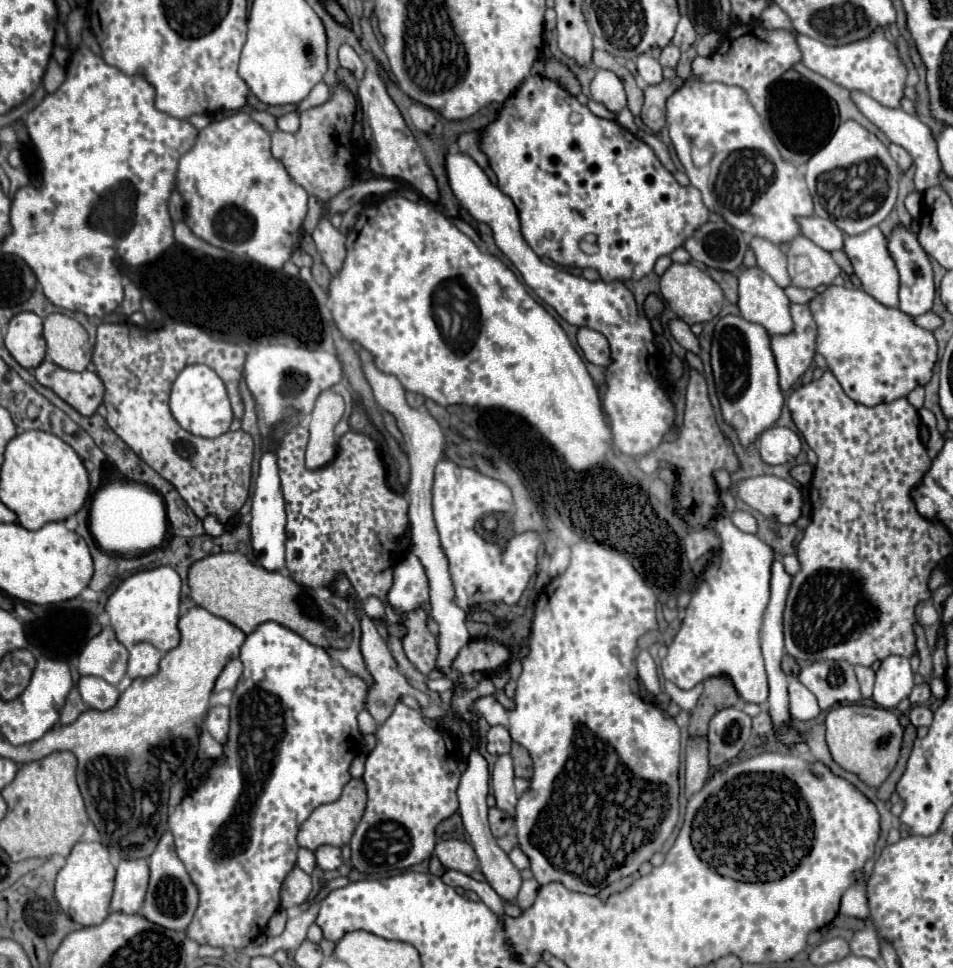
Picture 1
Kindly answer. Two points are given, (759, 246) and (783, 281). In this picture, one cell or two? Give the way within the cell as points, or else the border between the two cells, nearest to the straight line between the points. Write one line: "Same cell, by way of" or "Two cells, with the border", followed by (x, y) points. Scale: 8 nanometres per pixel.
Same cell, by way of (772, 264)

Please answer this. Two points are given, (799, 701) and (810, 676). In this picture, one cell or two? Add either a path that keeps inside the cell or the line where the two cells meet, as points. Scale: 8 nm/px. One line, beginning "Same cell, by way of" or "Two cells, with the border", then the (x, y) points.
Two cells, with the border (795, 676), (800, 680), (800, 683), (802, 683), (802, 685), (805, 685), (816, 696), (816, 699), (818, 700), (818, 705), (820, 706), (822, 713)

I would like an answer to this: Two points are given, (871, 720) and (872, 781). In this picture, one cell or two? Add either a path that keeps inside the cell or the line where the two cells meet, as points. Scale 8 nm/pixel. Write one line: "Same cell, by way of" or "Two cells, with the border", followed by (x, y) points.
Same cell, by way of (868, 749)

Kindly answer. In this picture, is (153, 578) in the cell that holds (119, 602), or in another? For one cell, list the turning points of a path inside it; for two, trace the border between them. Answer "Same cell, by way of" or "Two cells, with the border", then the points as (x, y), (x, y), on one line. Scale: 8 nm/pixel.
Same cell, by way of (143, 589), (148, 577)

